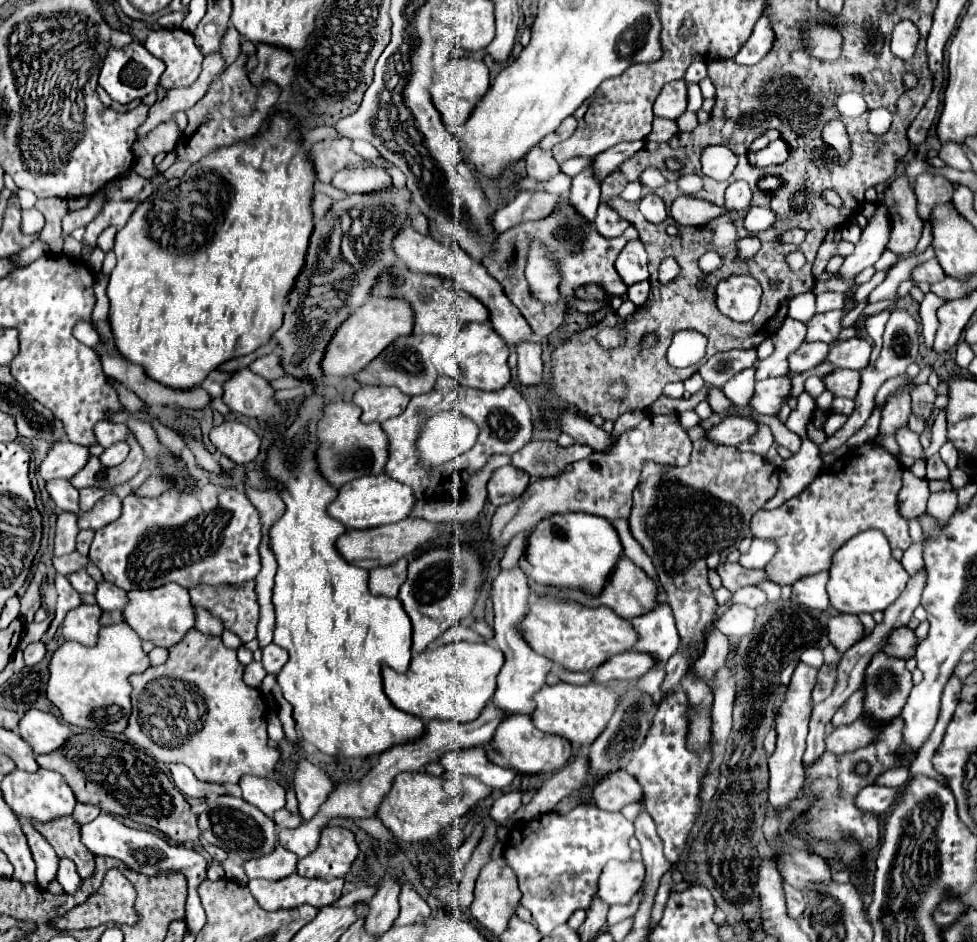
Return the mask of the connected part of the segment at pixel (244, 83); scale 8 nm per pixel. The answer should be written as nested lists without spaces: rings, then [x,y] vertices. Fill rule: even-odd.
[[[241,54],[235,64],[227,66],[211,84],[209,92],[203,100],[199,100],[193,108],[187,110],[189,126],[181,134],[181,140],[175,148],[179,160],[199,162],[203,156],[213,152],[215,148],[233,146],[241,140],[249,140],[257,134],[263,118],[269,114],[271,106],[277,102],[279,88],[275,84],[263,84],[255,88],[247,76],[247,56]]]

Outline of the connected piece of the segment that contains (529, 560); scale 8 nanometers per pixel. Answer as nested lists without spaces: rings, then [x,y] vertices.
[[[577,512],[577,514],[557,514],[551,516],[551,520],[543,520],[541,524],[537,524],[537,528],[529,536],[527,550],[521,560],[523,568],[527,568],[527,576],[531,576],[531,582],[537,586],[549,586],[557,590],[581,590],[589,596],[599,596],[621,554],[623,546],[609,520],[603,520],[601,516],[583,516],[581,512]]]

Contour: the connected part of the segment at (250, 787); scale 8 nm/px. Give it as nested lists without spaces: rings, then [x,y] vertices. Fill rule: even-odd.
[[[247,774],[239,780],[239,786],[243,790],[243,800],[257,806],[267,816],[273,816],[275,810],[285,806],[285,788],[277,780]]]

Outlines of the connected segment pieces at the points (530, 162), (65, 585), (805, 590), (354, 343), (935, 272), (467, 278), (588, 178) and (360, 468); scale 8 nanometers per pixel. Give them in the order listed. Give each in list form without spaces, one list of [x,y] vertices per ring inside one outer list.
[[[539,146],[531,148],[527,154],[527,174],[535,180],[549,180],[559,174],[559,166],[551,154],[551,150],[541,150]]]
[[[57,574],[55,588],[57,588],[57,594],[59,594],[57,596],[57,610],[54,612],[55,616],[47,632],[45,644],[53,638],[58,627],[63,623],[63,618],[67,616],[67,612],[73,610],[73,608],[77,608],[79,604],[83,604],[79,592],[71,586],[71,582],[69,582],[67,576]]]
[[[817,572],[811,576],[803,576],[793,584],[793,594],[791,600],[799,602],[807,608],[819,608],[827,610],[829,608],[829,596],[825,592],[827,584],[827,572]]]
[[[371,296],[363,308],[357,308],[335,332],[329,350],[321,362],[325,376],[355,376],[381,352],[385,352],[397,338],[413,332],[413,308],[403,298]]]
[[[935,258],[915,266],[913,272],[911,272],[913,282],[929,282],[929,284],[933,284],[933,282],[943,280],[943,276],[945,276],[945,272],[943,272],[943,268],[939,266],[939,262]]]
[[[405,228],[397,238],[395,238],[395,252],[399,256],[399,262],[403,262],[411,272],[421,272],[421,274],[437,274],[443,278],[449,278],[457,282],[463,290],[471,292],[475,298],[479,298],[487,310],[491,312],[491,326],[493,330],[507,340],[509,346],[517,346],[519,342],[531,340],[531,328],[519,314],[519,310],[511,304],[511,300],[505,296],[503,286],[485,270],[485,266],[477,260],[473,260],[467,252],[463,252],[457,246],[447,246],[437,242],[431,236],[423,236],[415,232],[413,228]]]
[[[589,162],[587,168],[581,174],[577,174],[571,184],[571,204],[591,222],[597,216],[599,186],[601,186],[601,182],[595,178],[593,162]]]
[[[337,400],[325,408],[325,416],[317,428],[317,462],[321,474],[335,486],[361,478],[365,474],[383,474],[389,460],[389,440],[377,422],[363,424],[361,412],[355,404]]]

